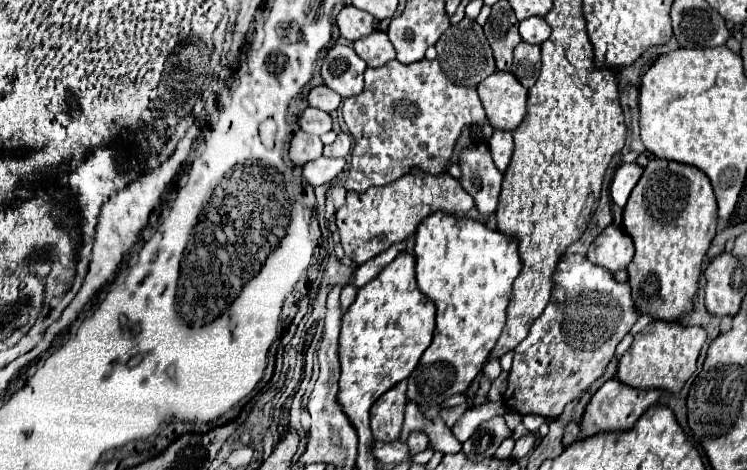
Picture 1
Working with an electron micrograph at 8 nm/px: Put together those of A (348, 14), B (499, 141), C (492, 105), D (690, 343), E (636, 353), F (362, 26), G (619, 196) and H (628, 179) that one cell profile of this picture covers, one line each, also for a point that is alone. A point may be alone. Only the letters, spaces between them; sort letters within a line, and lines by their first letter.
A F
B
C
D E
G H

